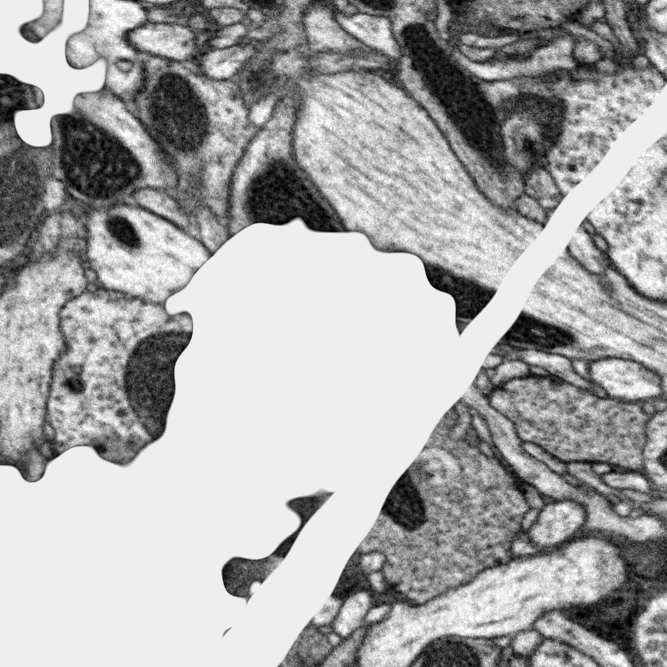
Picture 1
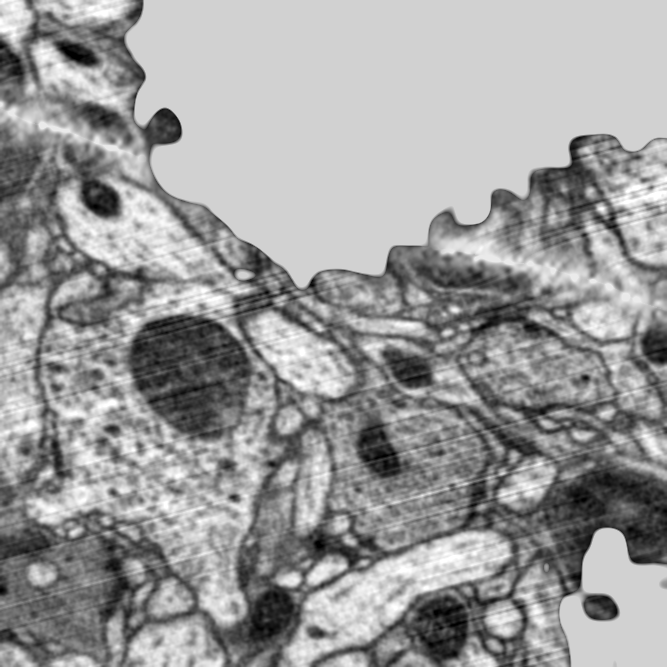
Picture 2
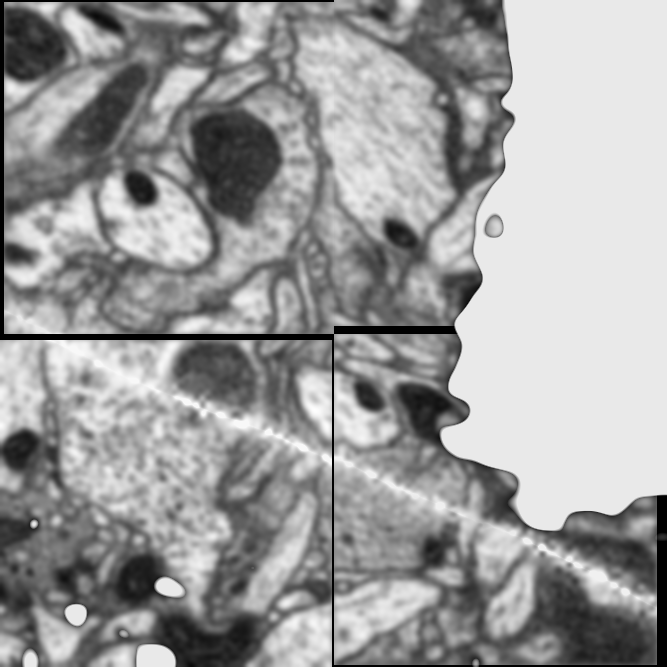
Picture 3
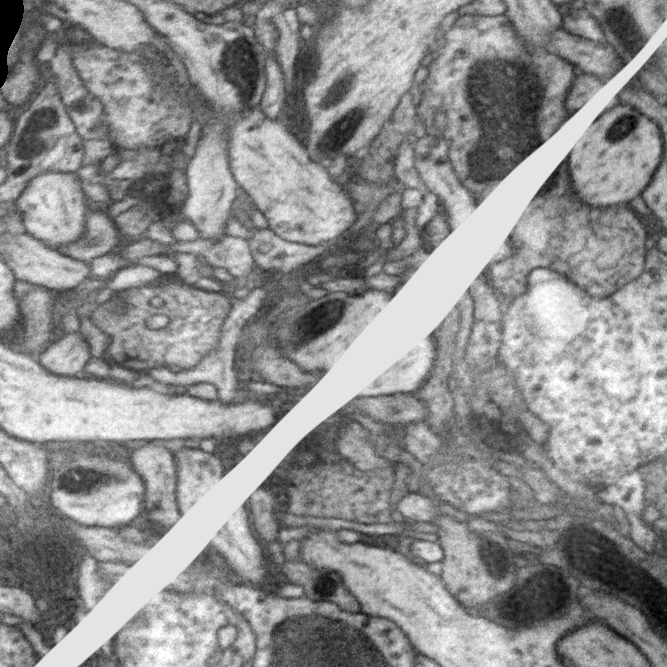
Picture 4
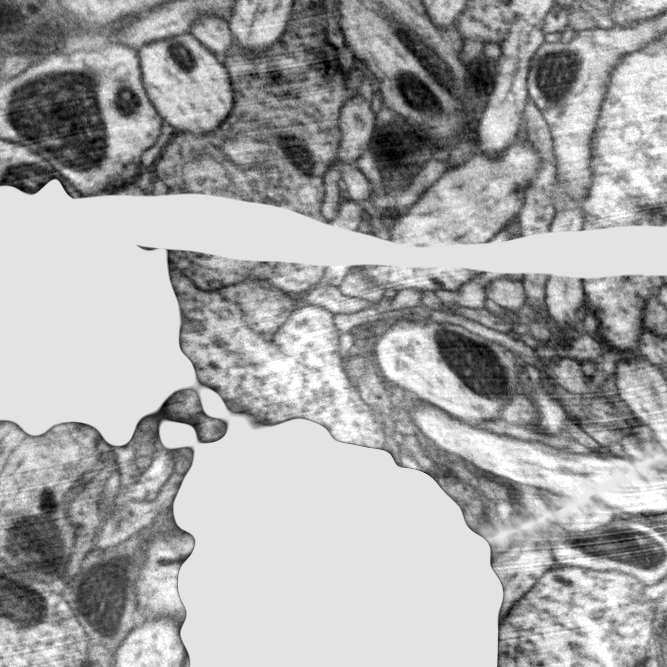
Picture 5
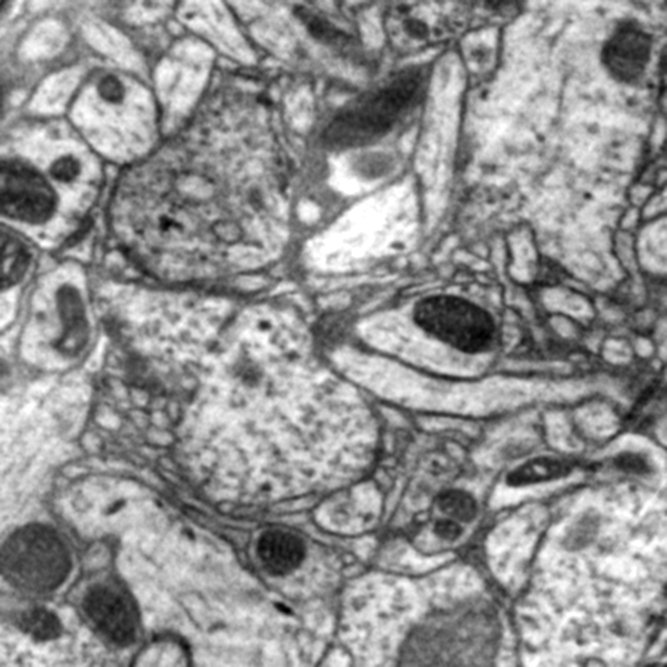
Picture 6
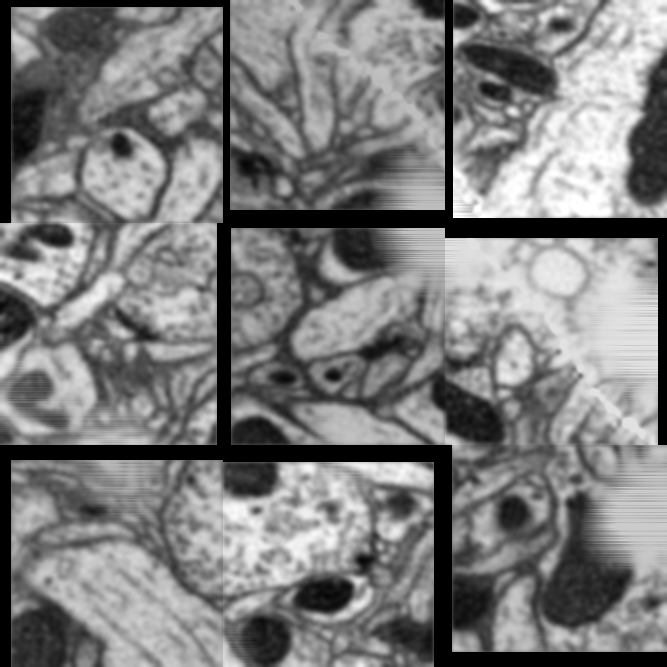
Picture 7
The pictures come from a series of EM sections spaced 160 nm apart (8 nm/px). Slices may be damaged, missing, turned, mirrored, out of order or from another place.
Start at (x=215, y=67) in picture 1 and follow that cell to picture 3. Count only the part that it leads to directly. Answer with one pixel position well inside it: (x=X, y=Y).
(x=223, y=88)

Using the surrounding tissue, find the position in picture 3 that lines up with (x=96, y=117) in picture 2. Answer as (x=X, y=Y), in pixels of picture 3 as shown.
(x=138, y=109)

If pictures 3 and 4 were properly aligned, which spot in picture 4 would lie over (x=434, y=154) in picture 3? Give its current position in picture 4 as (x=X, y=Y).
(x=303, y=77)

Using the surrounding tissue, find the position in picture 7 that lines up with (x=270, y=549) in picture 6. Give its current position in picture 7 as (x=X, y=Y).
(x=256, y=633)

